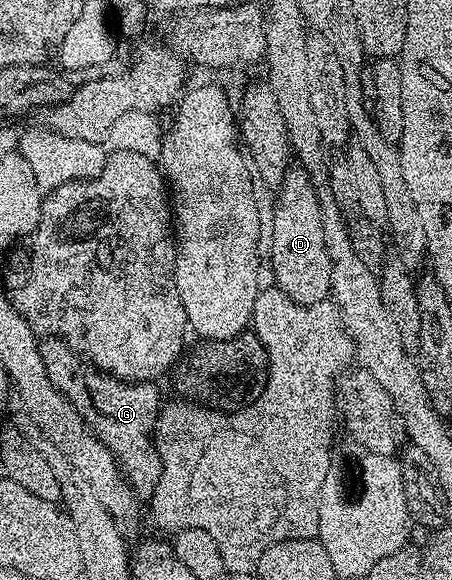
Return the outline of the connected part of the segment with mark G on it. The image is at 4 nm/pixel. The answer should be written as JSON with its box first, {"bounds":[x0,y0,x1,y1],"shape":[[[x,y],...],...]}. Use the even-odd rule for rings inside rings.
{"bounds":[37,338,163,500],"shape":[[[42,338],[37,348],[39,357],[43,357],[43,369],[47,369],[51,385],[55,385],[55,389],[59,389],[59,393],[63,393],[71,405],[75,405],[97,439],[116,455],[121,474],[128,481],[129,488],[137,494],[138,500],[152,500],[155,485],[159,485],[159,477],[163,477],[163,464],[153,439],[153,427],[163,406],[163,398],[157,392],[158,384],[153,381],[124,383],[111,377],[73,351],[71,345],[62,339]]]}

